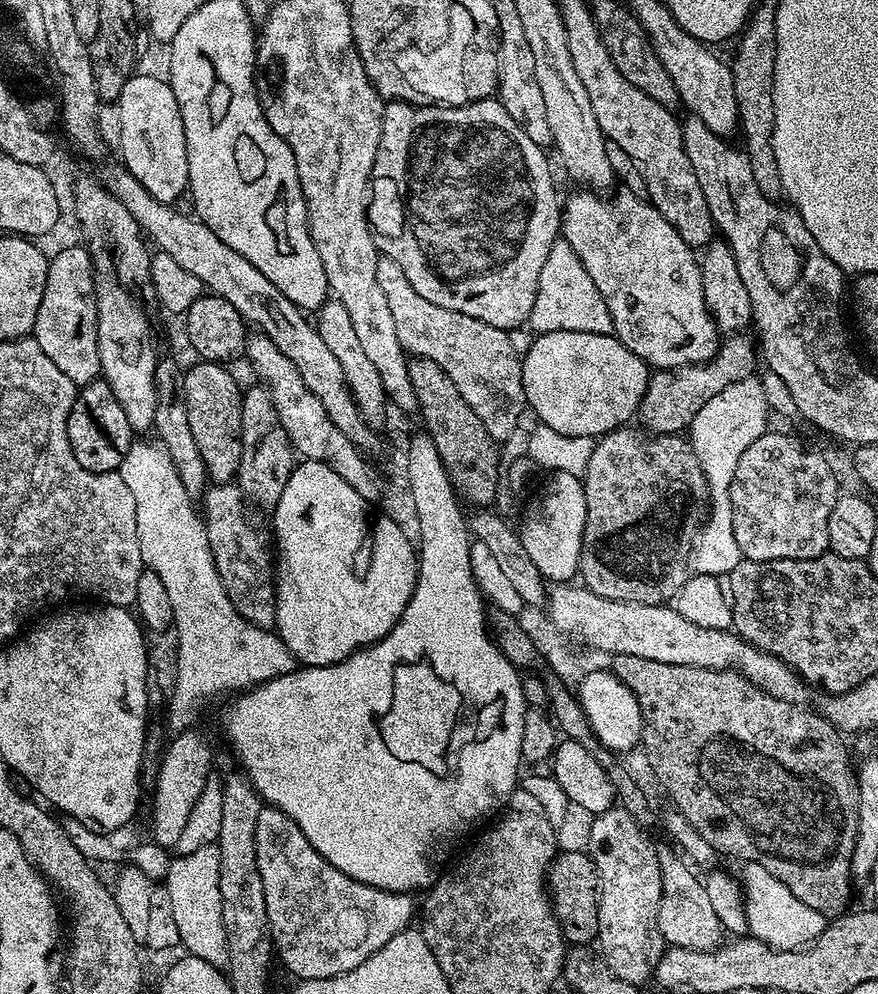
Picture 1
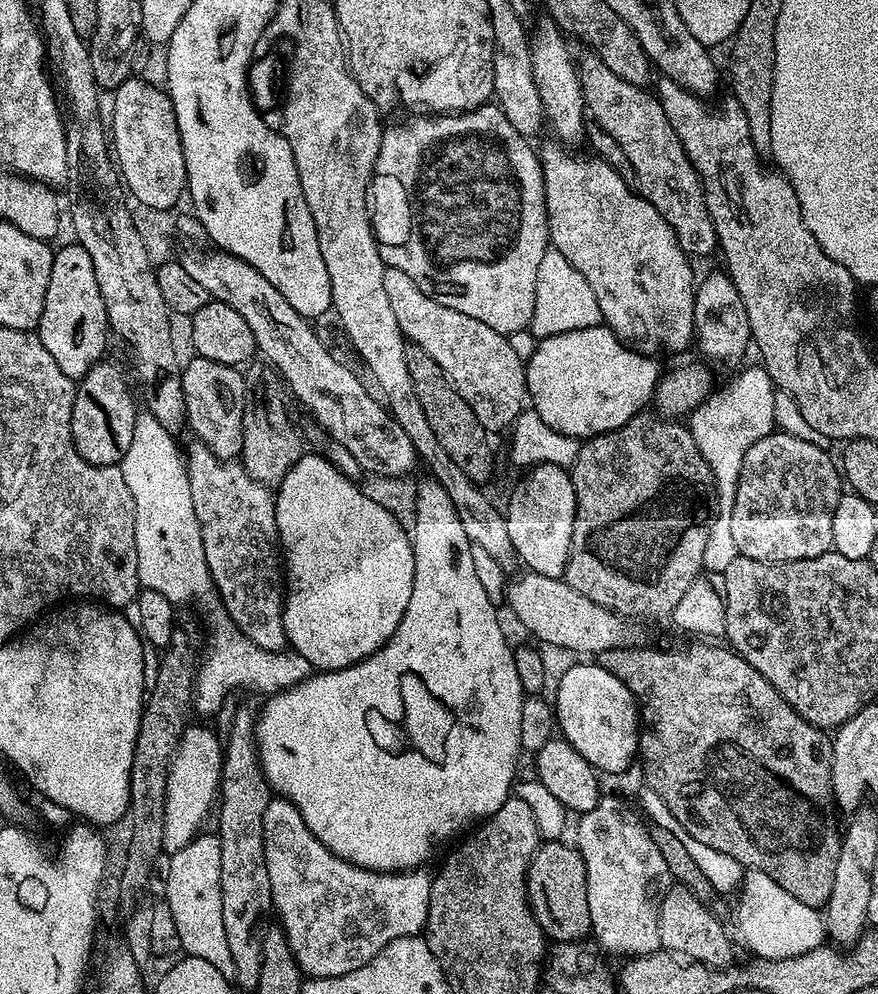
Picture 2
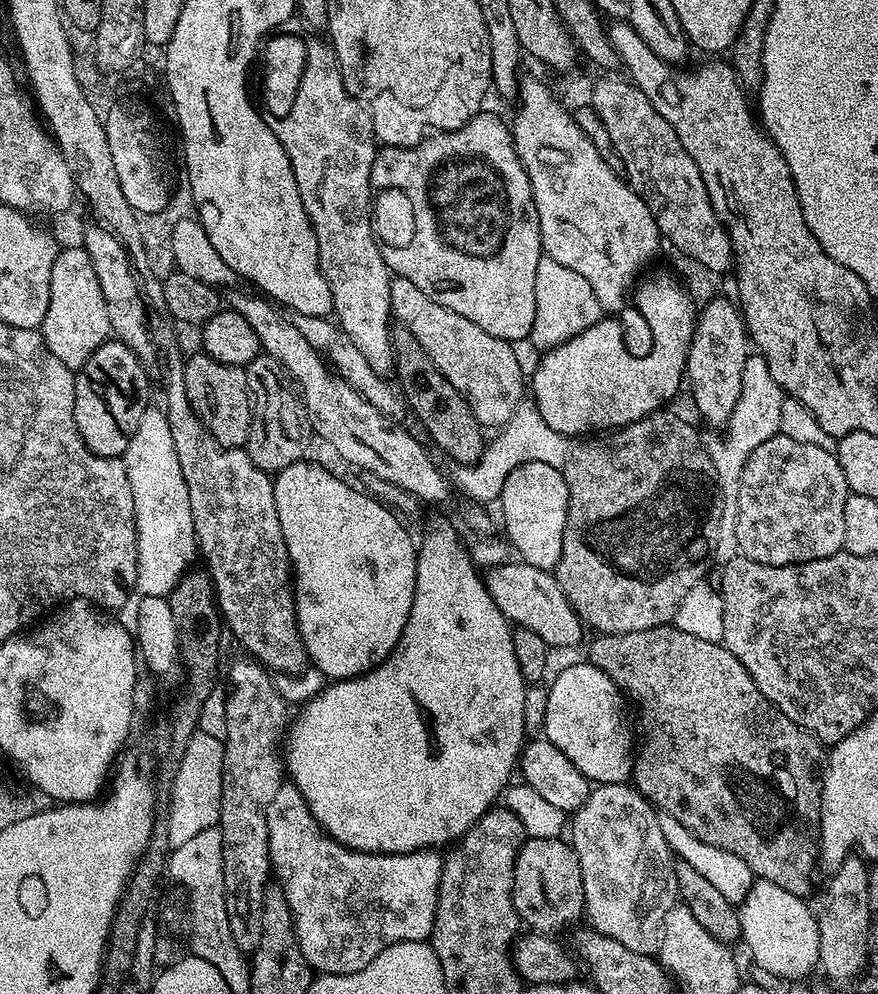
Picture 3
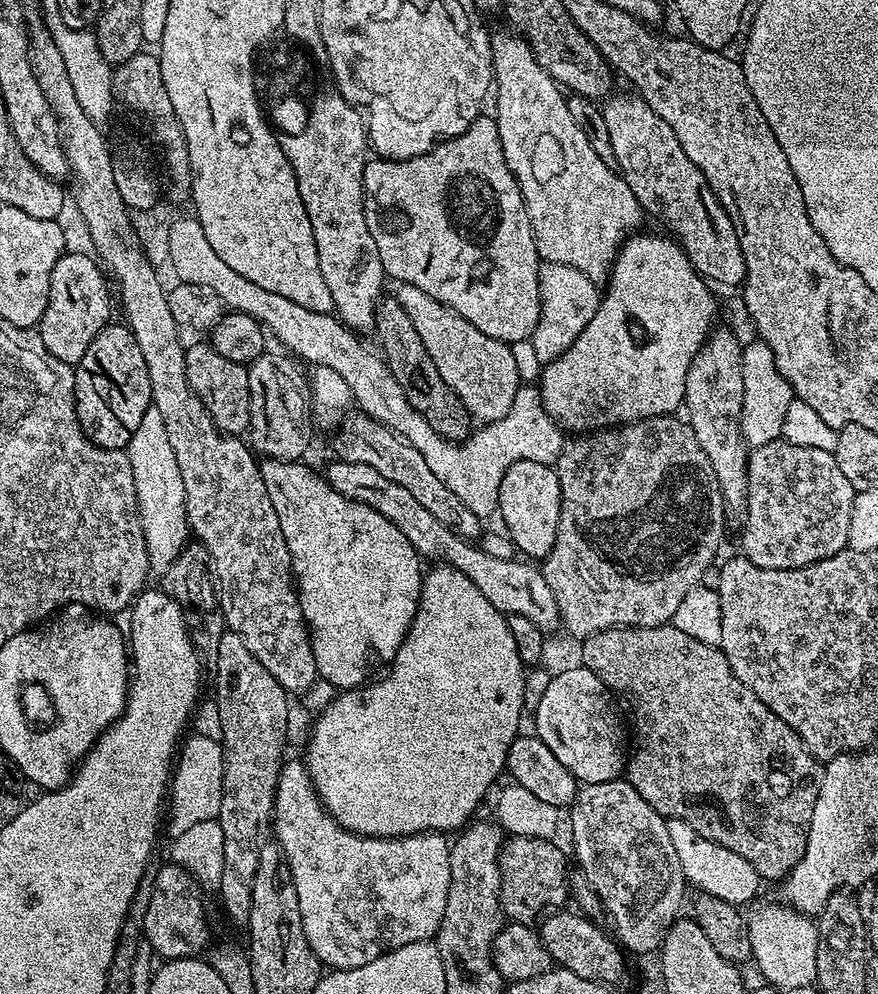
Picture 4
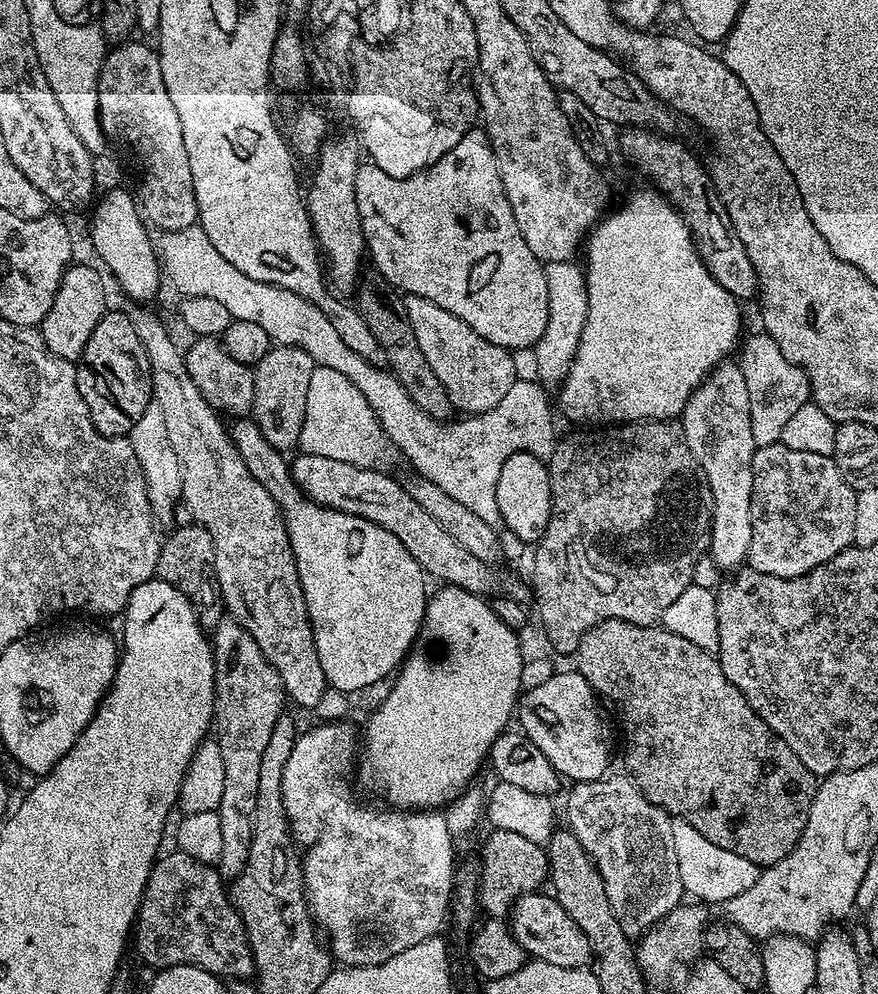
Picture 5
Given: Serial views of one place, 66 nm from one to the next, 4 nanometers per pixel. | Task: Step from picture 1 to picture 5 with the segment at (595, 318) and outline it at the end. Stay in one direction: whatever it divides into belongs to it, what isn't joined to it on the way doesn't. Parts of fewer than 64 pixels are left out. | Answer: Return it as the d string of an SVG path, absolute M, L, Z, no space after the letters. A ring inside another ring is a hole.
M572 260L547 262L544 264L546 274L546 294L548 295L548 321L542 338L538 338L534 355L536 355L536 372L539 383L544 386L559 385L570 370L582 330L586 326L588 313L588 287L584 281L584 268Z

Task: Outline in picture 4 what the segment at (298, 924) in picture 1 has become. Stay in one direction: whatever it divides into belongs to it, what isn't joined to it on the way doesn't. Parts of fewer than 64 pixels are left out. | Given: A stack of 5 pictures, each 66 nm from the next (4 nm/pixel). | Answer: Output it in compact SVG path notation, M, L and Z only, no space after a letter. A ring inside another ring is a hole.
M285 759L280 768L280 777L276 783L276 797L272 803L271 831L276 831L275 843L280 845L280 852L288 863L288 869L294 882L294 894L298 894L298 911L302 914L302 930L306 930L306 942L310 942L310 950L319 958L321 965L328 970L341 968L357 968L366 966L366 962L374 962L383 952L394 950L398 946L410 946L410 942L432 940L440 928L442 914L446 910L446 898L450 890L450 847L449 841L441 833L419 832L413 836L359 836L356 832L346 830L336 819L324 809L316 787L308 773L308 765L303 759Z

